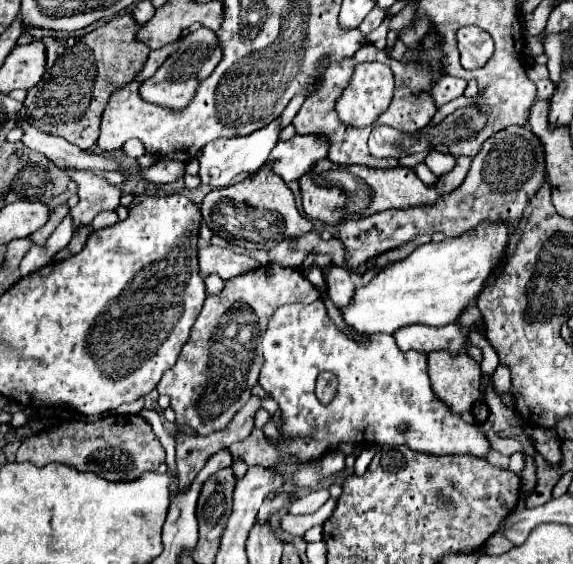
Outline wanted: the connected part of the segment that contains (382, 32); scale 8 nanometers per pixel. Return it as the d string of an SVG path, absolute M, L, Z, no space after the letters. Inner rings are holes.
M384 20L384 22L380 24L380 28L378 28L378 30L374 30L372 34L368 34L368 36L366 36L366 40L368 40L370 44L374 44L378 50L384 50L384 46L386 46L386 32L388 32L388 22L390 22L390 20Z

